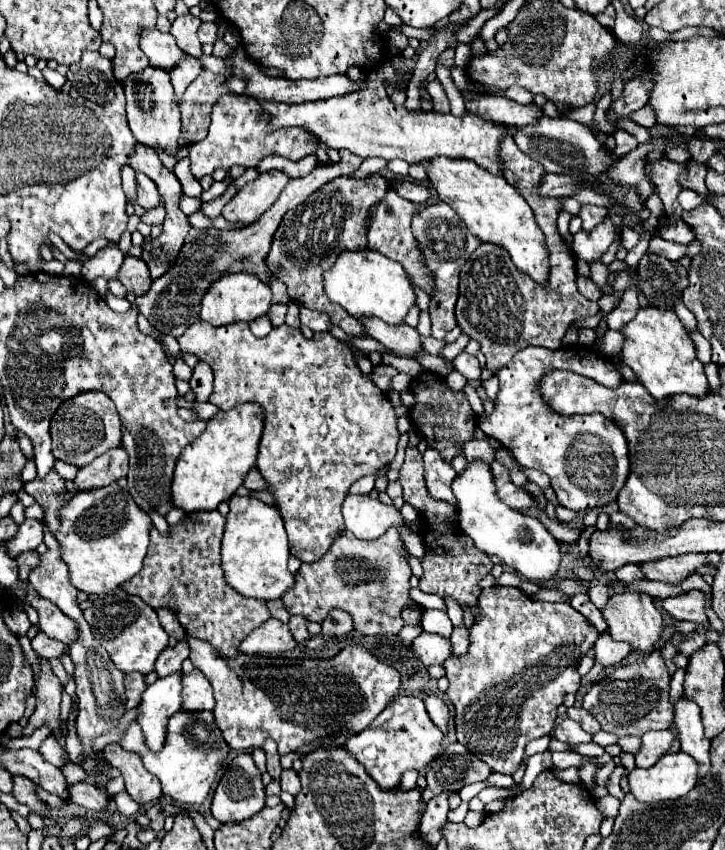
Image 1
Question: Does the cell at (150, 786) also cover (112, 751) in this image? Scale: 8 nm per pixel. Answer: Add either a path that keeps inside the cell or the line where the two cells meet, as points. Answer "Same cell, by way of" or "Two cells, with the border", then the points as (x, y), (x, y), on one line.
Same cell, by way of (132, 772)

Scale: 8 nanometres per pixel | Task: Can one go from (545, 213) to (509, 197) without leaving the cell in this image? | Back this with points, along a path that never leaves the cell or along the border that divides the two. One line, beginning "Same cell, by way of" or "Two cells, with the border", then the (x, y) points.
Two cells, with the border (549, 268), (549, 255), (544, 232), (538, 227), (534, 212), (526, 199), (520, 195), (520, 192), (514, 185), (508, 183), (508, 180), (503, 175)

